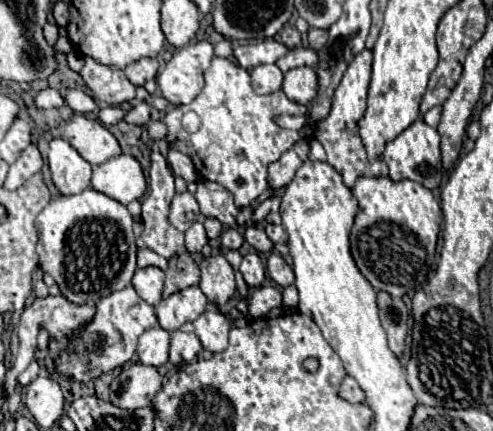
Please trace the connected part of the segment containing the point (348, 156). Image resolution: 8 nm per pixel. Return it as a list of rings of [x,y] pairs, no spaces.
[[[363,49],[347,67],[339,87],[335,89],[331,113],[319,121],[319,129],[315,129],[315,139],[325,147],[327,163],[343,177],[343,183],[351,189],[359,177],[385,177],[387,163],[377,157],[373,163],[367,159],[367,151],[363,139],[359,137],[359,119],[367,109],[367,89],[371,81],[371,61],[373,55],[369,49]]]

